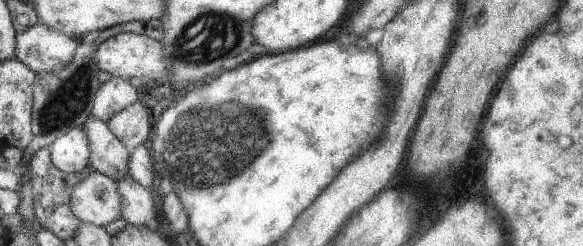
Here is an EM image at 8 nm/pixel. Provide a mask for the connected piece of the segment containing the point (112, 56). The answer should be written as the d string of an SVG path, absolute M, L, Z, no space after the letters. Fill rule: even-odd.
M122 32L108 38L106 42L102 42L96 50L96 63L99 70L106 71L114 77L131 79L149 75L148 80L151 85L170 81L168 72L166 72L168 62L164 58L163 44L152 38L133 34L132 32Z

